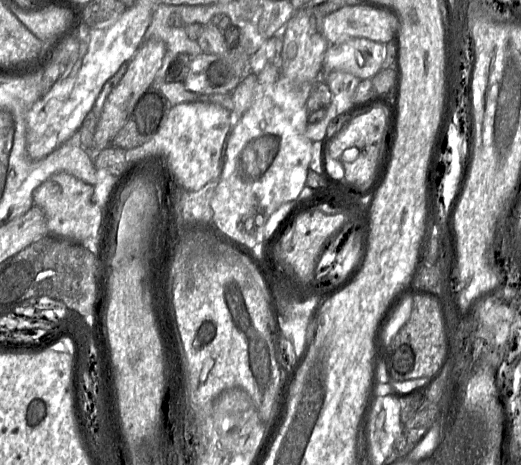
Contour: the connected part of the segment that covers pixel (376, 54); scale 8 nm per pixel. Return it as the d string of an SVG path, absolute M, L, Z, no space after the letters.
M351 38L328 46L323 69L340 70L360 79L372 79L382 69L385 55L386 44L366 38Z

